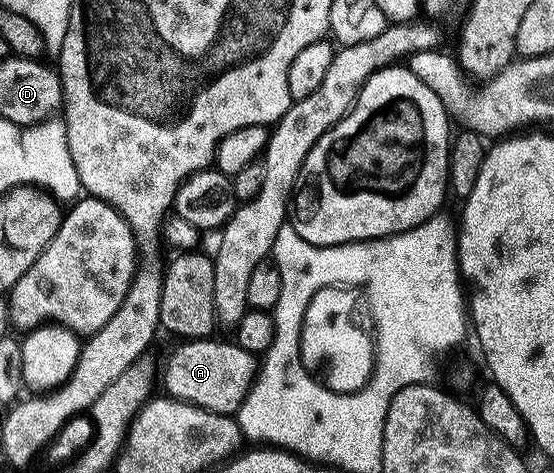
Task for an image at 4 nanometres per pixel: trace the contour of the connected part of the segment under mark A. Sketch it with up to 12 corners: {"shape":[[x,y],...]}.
{"shape":[[235,342],[181,343],[169,397],[235,417],[258,360]]}

